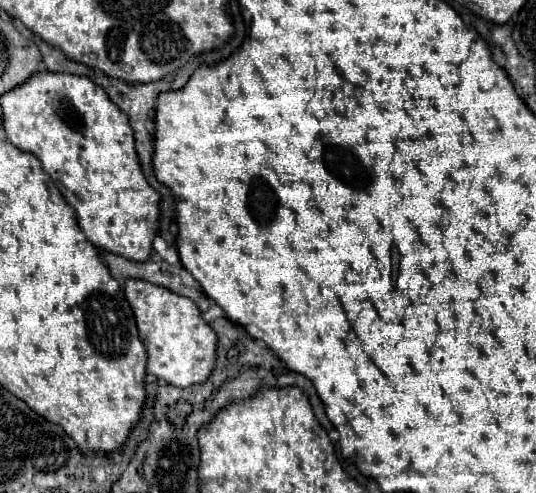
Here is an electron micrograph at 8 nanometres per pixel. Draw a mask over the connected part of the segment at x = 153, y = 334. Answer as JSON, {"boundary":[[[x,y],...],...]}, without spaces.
{"boundary":[[[127,278],[123,292],[135,314],[139,338],[147,350],[147,372],[177,388],[201,384],[213,370],[217,338],[195,302],[137,278]]]}

